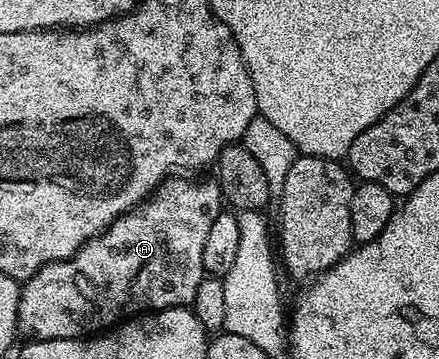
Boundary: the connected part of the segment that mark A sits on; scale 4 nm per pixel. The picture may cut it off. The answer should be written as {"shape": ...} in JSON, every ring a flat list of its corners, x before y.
{"shape":[[171,176,158,185,158,189,150,195,149,199,141,206,133,209,128,214,122,214,110,225,110,229,99,234,96,238,90,238,76,251,73,258,65,258,62,262,50,262,41,266,31,278,21,283,18,295,18,334,26,340,39,342,40,340,60,340,61,338,84,338,105,332,121,323,129,320,143,312,155,310,168,310,171,306,189,307,196,296,196,288,200,288,204,277,202,265,204,264,204,243,206,243,208,232,212,228,212,220,216,220,218,214,223,213,224,199,221,188,217,181,193,182,190,176]]}

